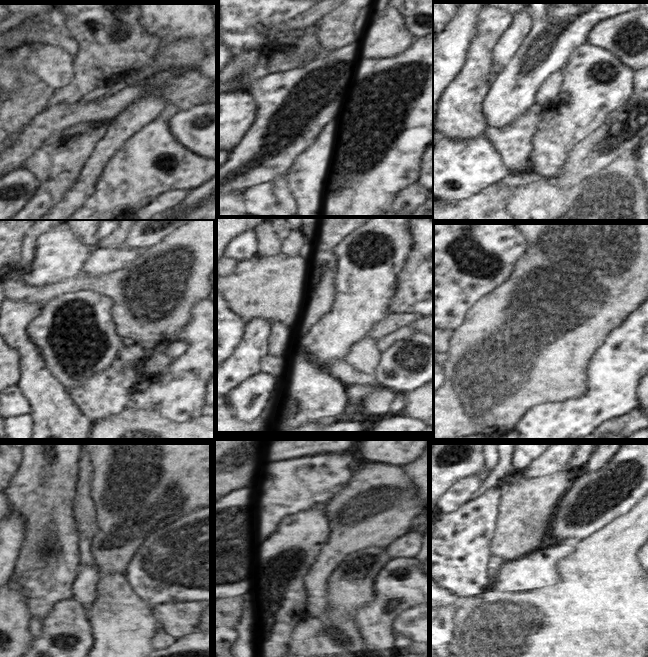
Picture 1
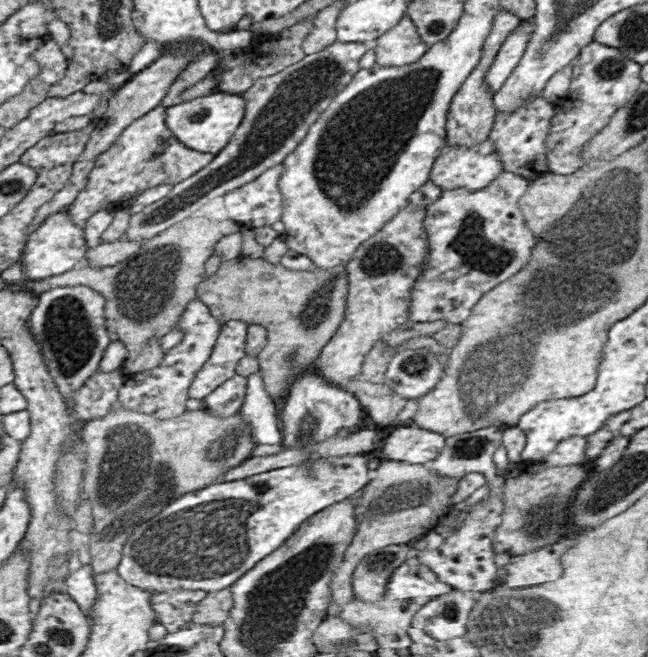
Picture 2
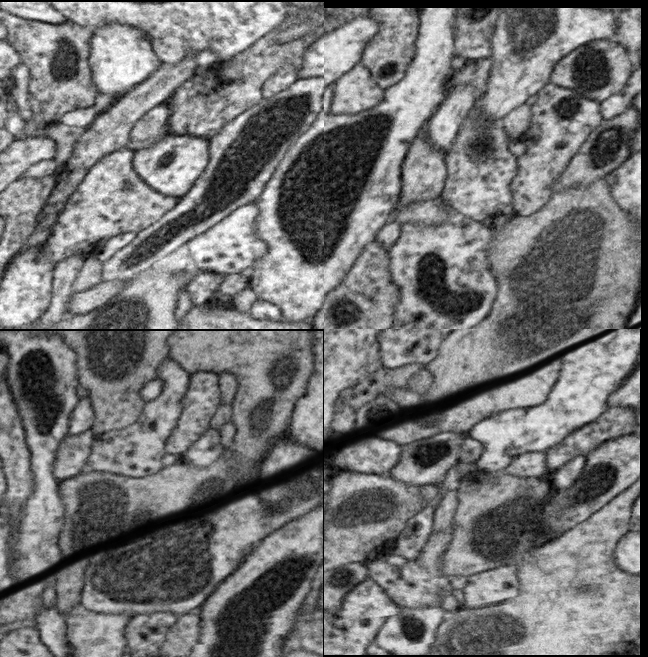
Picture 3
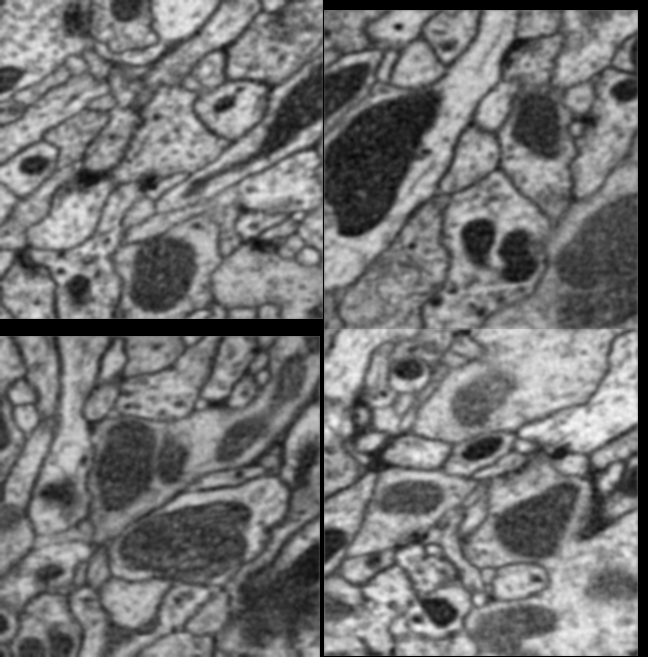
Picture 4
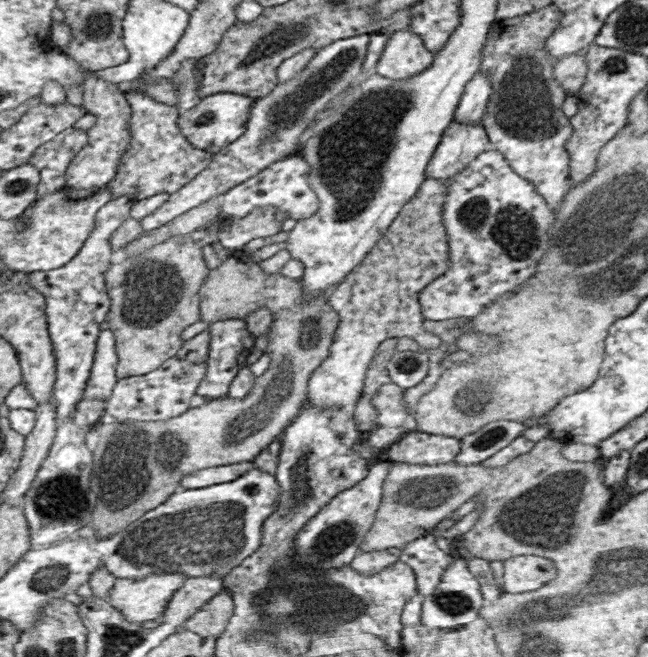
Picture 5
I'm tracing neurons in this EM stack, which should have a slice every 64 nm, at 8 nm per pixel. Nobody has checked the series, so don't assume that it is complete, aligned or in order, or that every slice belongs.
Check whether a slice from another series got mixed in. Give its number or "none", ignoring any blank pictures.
none

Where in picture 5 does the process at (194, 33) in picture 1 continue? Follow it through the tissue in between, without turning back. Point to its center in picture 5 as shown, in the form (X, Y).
(154, 30)

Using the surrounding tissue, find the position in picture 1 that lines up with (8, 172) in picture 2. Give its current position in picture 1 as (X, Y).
(15, 178)

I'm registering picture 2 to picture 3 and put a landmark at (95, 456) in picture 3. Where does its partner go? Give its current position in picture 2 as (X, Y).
(121, 398)

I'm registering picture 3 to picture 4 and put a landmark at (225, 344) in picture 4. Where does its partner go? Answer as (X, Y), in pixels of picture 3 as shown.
(189, 395)

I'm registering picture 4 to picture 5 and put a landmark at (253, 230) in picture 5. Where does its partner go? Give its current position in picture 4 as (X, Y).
(269, 218)

